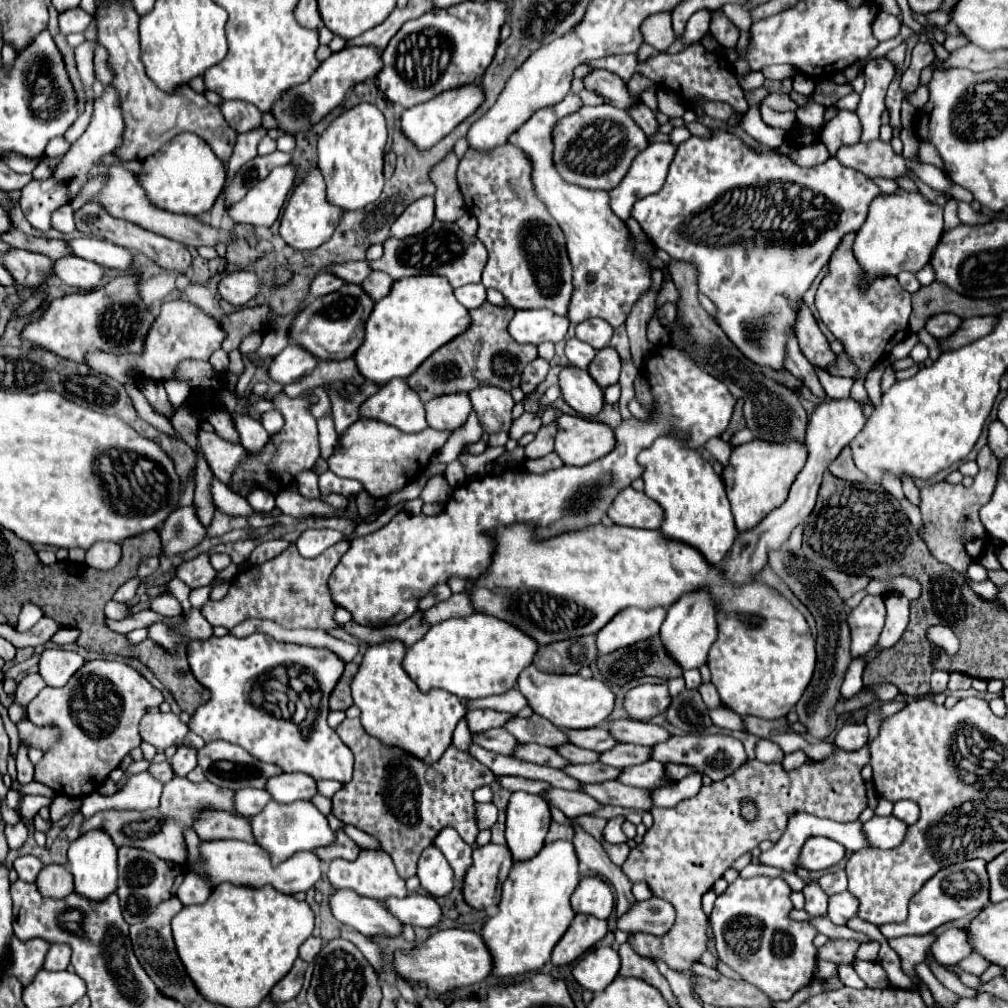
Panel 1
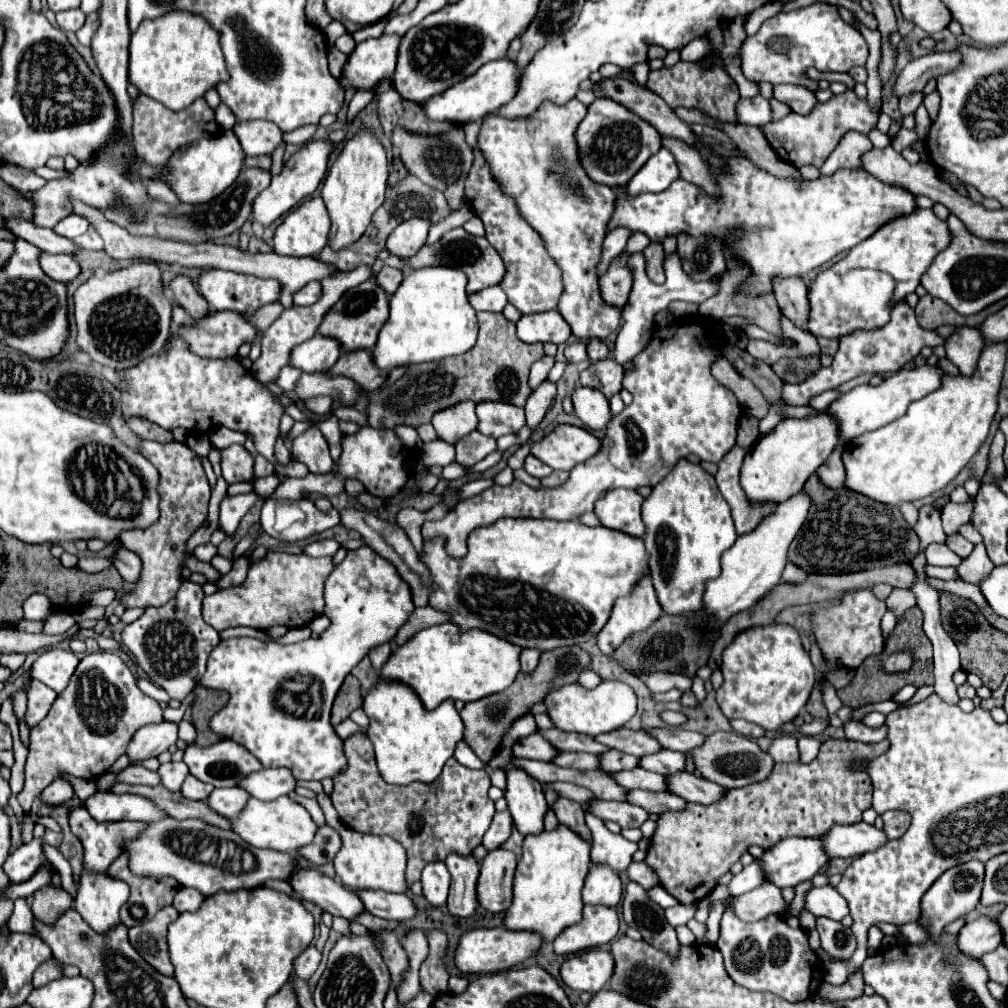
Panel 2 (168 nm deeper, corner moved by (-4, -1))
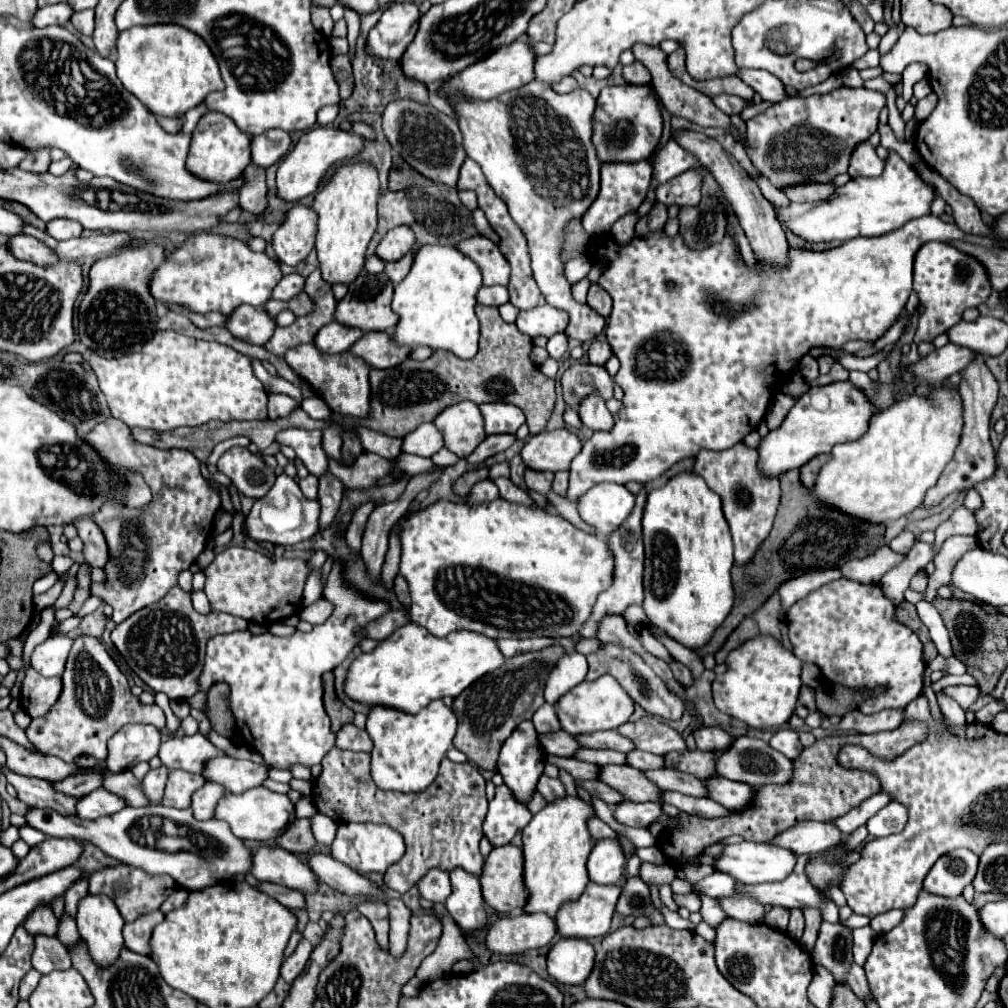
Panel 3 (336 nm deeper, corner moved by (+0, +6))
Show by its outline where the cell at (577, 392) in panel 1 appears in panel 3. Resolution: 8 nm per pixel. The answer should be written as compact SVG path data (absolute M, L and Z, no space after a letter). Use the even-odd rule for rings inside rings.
M597 395L587 397L585 401L581 401L579 417L581 417L583 425L593 429L593 431L613 429L613 415L605 407L605 401L601 401L601 397L597 397Z

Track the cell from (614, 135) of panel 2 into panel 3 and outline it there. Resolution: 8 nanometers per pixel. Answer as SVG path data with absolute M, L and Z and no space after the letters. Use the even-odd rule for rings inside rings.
M649 85L605 87L597 99L593 117L593 145L599 161L643 161L649 159L663 135L659 99ZM609 137L609 143L607 143Z

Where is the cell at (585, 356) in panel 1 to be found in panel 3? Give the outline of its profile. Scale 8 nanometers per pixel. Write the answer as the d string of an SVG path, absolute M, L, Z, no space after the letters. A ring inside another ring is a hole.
M563 333L549 337L547 353L549 353L553 359L563 359L563 357L567 355L567 337L565 337Z

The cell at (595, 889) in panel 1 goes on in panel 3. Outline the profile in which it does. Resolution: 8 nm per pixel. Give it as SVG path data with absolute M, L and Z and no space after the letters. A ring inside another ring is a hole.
M617 839L597 841L587 861L589 879L599 885L613 885L621 879L623 865L625 865L625 855Z

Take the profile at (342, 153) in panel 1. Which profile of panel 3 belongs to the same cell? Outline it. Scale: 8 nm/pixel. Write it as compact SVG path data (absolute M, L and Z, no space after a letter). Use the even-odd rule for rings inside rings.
M369 163L343 165L333 179L315 195L313 211L317 213L317 235L315 249L323 281L329 285L351 285L361 275L365 265L367 245L377 229L377 201L379 201L379 179L377 171Z

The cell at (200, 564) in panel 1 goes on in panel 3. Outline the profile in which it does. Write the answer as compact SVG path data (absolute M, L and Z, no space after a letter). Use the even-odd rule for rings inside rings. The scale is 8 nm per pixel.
M173 587L165 599L133 613L119 623L111 641L127 661L131 671L155 693L165 693L169 699L185 701L197 693L197 677L205 663L205 645L211 637L245 631L247 621L233 615L199 615L191 605L191 595Z

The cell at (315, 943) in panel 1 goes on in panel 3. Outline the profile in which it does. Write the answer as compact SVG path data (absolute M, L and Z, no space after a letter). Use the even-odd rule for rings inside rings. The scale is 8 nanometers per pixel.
M303 937L303 939L299 941L297 949L293 951L293 955L283 961L283 965L281 965L281 977L283 977L287 983L293 983L295 977L305 969L311 951L313 951L313 945Z

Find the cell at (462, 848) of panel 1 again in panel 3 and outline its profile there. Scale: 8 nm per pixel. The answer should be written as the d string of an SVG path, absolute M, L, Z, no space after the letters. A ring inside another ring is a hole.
M455 869L451 873L453 893L449 895L445 907L453 921L459 925L461 931L477 931L487 925L487 915L483 907L479 879L475 875L465 873L463 869Z

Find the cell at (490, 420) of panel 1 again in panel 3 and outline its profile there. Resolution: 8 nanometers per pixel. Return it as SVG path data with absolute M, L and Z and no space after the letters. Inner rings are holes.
M485 403L479 405L483 419L485 419L485 431L487 435L499 435L499 433L515 433L523 423L525 415L517 405L509 403Z

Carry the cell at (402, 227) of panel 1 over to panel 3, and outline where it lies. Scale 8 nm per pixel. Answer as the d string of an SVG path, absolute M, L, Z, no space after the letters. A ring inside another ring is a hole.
M401 225L401 227L395 227L391 229L379 243L377 247L377 257L391 263L391 261L397 261L401 259L407 251L411 251L415 243L415 235L409 227Z

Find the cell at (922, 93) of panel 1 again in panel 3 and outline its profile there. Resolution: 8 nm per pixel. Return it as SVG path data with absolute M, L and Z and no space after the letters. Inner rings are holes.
M929 93L925 99L921 99L921 101L917 103L917 107L915 107L915 117L917 117L919 121L927 119L927 117L931 115L931 111L935 109L935 105L937 105L937 95L935 95L935 93Z

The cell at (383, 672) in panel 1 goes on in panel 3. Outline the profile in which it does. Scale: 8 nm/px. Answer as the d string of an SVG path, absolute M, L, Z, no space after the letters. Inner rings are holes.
M431 701L429 707L417 715L407 715L389 707L375 707L367 715L367 733L373 739L371 751L371 777L379 789L417 793L427 789L439 771L439 763L445 757L455 737L457 717L443 701Z

